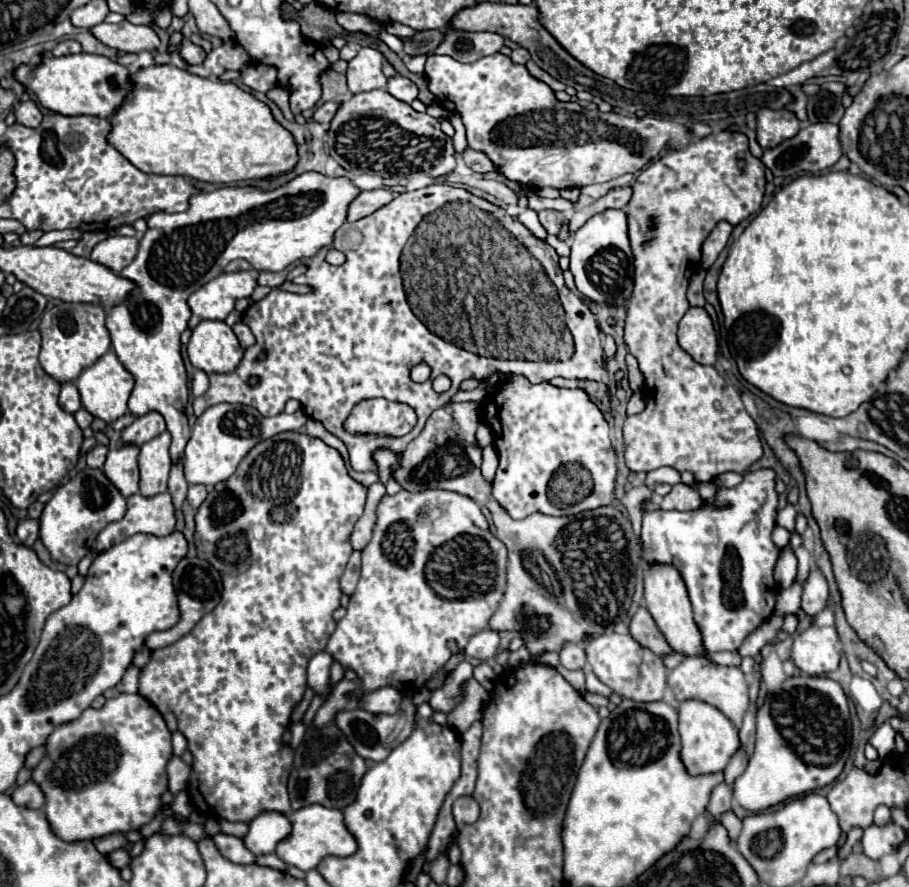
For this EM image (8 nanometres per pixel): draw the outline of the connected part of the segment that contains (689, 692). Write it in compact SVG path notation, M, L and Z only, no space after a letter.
M688 656L682 664L678 664L674 670L670 670L668 672L668 686L672 688L678 702L684 702L684 700L708 702L708 704L716 706L718 710L722 710L722 714L728 716L738 728L740 728L742 716L750 704L748 684L744 680L742 670L736 666L732 666L732 668L718 666L712 660L702 658L702 656Z

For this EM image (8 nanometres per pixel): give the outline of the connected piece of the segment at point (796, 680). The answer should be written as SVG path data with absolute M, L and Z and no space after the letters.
M796 674L782 682L778 692L766 696L764 706L758 712L756 722L756 750L748 762L748 768L734 782L734 798L736 802L750 812L764 812L770 806L776 806L792 796L800 796L802 792L812 792L832 784L848 758L848 742L850 740L850 714L848 700L842 686L828 676L808 676Z

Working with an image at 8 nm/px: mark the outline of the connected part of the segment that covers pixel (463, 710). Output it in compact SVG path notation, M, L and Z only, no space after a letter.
M474 678L468 680L464 700L448 714L448 726L454 728L454 732L464 734L472 722L482 720L482 710L490 702L490 692L482 688Z

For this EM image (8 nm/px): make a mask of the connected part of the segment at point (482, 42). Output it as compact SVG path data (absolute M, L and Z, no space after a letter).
M448 32L446 40L436 48L436 54L450 56L458 62L476 62L484 56L496 54L504 46L504 38L492 32Z

